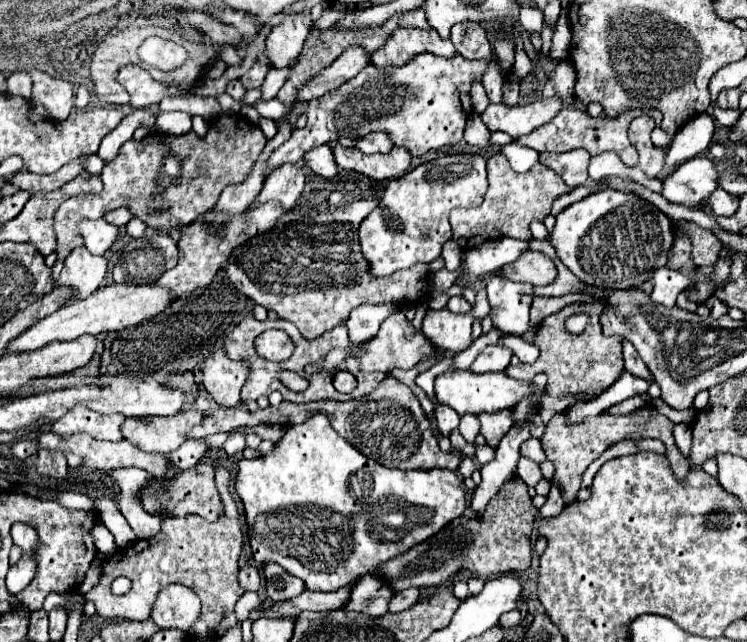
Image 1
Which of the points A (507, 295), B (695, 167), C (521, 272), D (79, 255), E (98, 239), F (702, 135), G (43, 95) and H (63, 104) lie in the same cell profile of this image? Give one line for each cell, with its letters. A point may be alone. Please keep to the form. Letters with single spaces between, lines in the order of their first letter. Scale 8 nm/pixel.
A
B
C
D
E
F
G H

